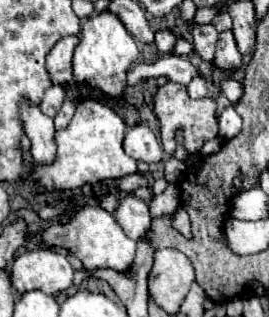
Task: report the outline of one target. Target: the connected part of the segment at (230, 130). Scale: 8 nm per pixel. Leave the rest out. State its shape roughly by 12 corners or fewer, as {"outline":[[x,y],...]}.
{"outline":[[233,106],[219,114],[219,136],[231,140],[241,132],[241,116]]}

